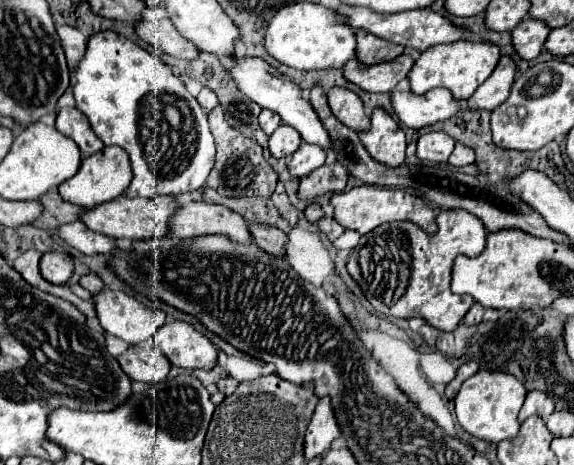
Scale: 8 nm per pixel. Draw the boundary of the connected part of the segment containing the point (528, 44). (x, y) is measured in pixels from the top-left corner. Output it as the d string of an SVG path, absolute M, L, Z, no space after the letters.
M523 18L515 28L513 28L513 46L517 50L517 54L525 60L537 58L539 52L543 50L543 44L549 36L551 28L545 28L545 24L541 24L535 18Z

